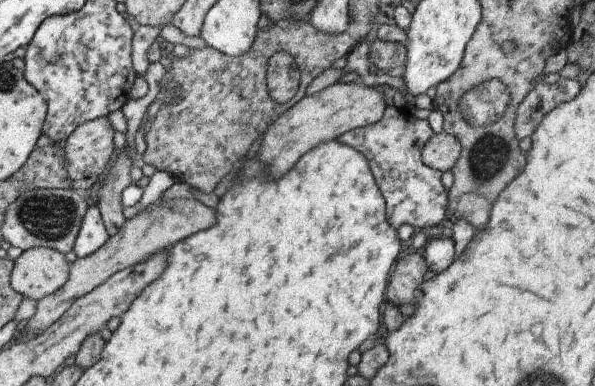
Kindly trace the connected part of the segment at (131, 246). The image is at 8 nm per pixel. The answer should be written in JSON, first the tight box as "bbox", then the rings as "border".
{"bbox":[25,198,215,331],"border":[[[173,198],[167,201],[158,200],[147,205],[141,212],[130,219],[125,219],[117,233],[108,236],[107,241],[98,247],[91,255],[77,257],[68,266],[68,278],[64,284],[53,293],[36,300],[36,313],[29,318],[25,331],[29,329],[45,329],[57,321],[69,309],[69,306],[99,284],[107,281],[115,272],[129,266],[137,265],[149,259],[152,255],[161,252],[167,246],[173,245],[187,235],[209,227],[215,223],[213,211],[203,207],[203,203],[195,198]]]}

